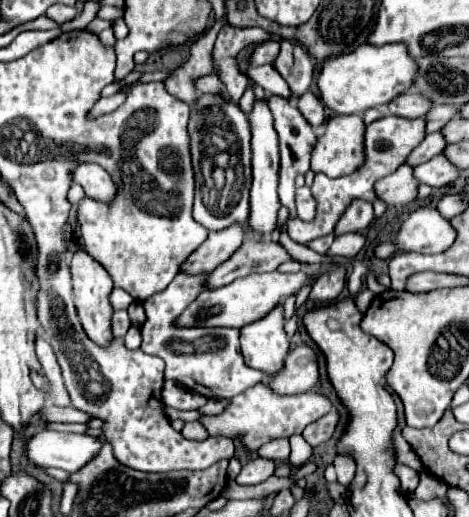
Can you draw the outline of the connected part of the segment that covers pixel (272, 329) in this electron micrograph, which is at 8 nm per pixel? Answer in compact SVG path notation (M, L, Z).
M277 305L267 317L245 325L239 339L247 365L265 371L265 375L277 373L289 353L289 341L283 331L283 307Z

